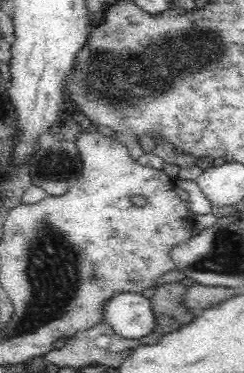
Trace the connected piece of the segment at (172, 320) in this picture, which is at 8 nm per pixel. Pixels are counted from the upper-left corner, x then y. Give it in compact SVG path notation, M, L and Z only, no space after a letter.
M178 282L155 287L154 295L149 299L154 316L154 327L149 335L139 337L141 345L155 344L164 334L177 330L196 317L194 311L184 309L179 301L185 289L186 286Z

